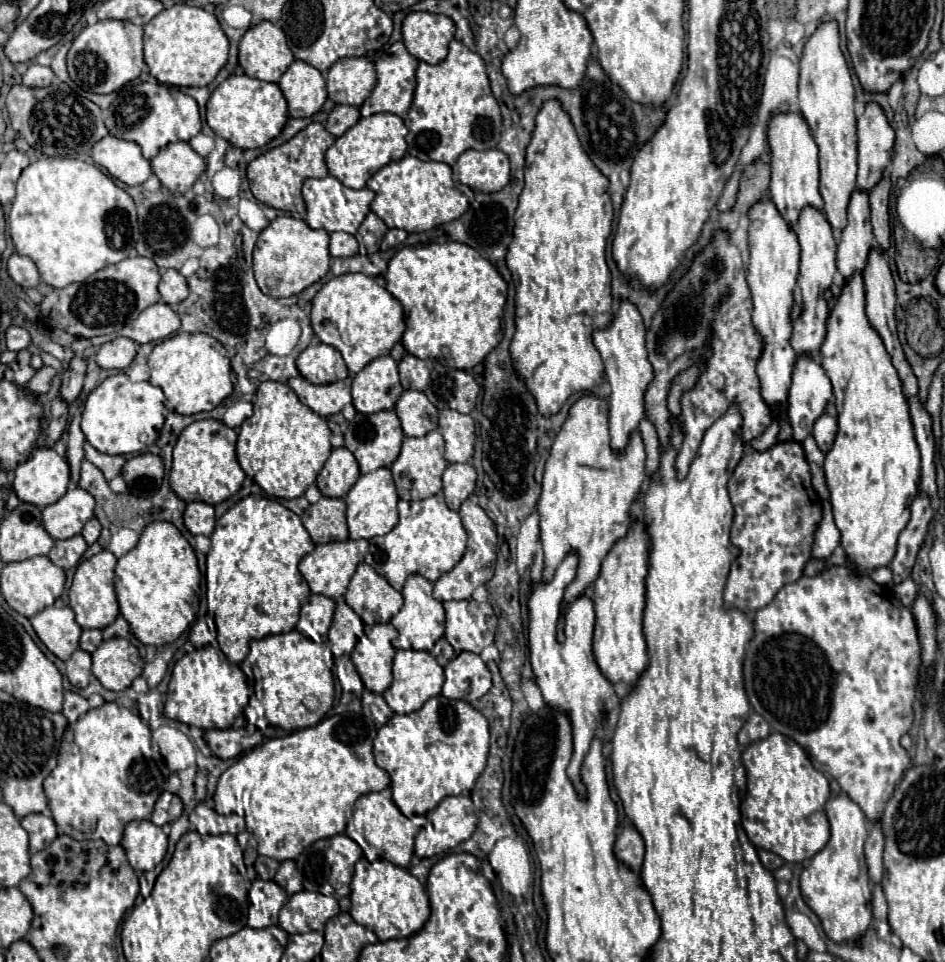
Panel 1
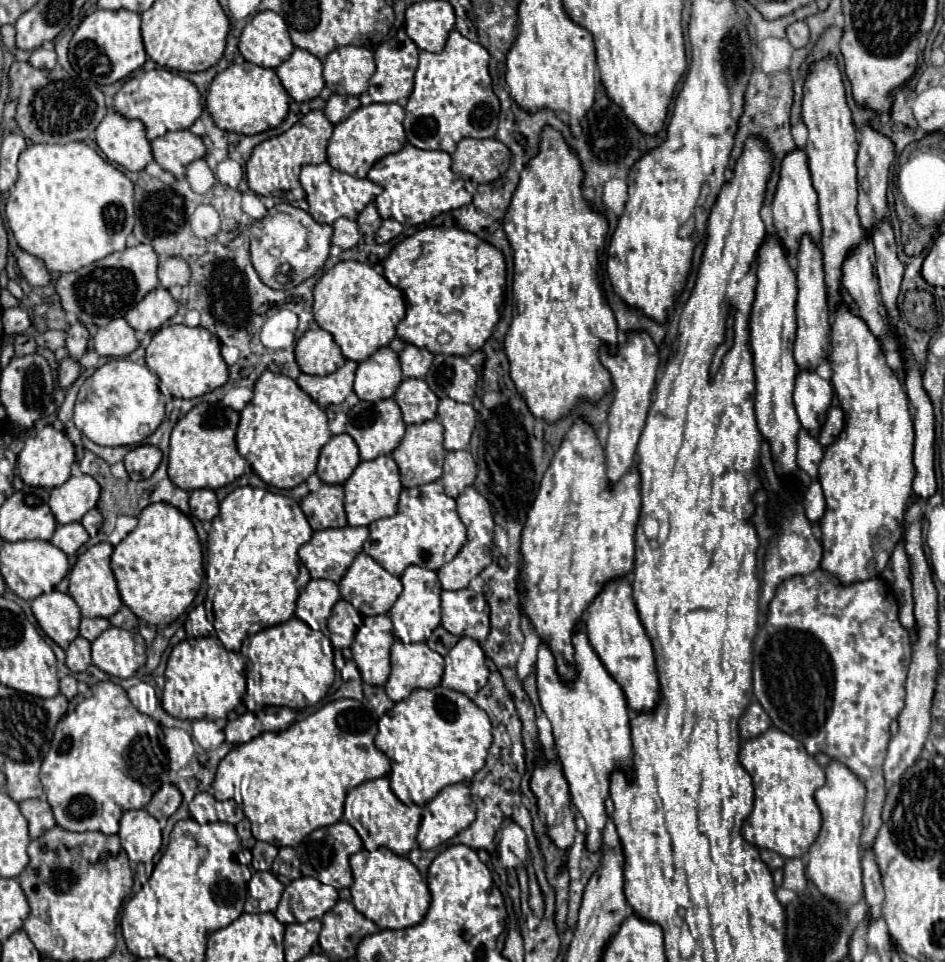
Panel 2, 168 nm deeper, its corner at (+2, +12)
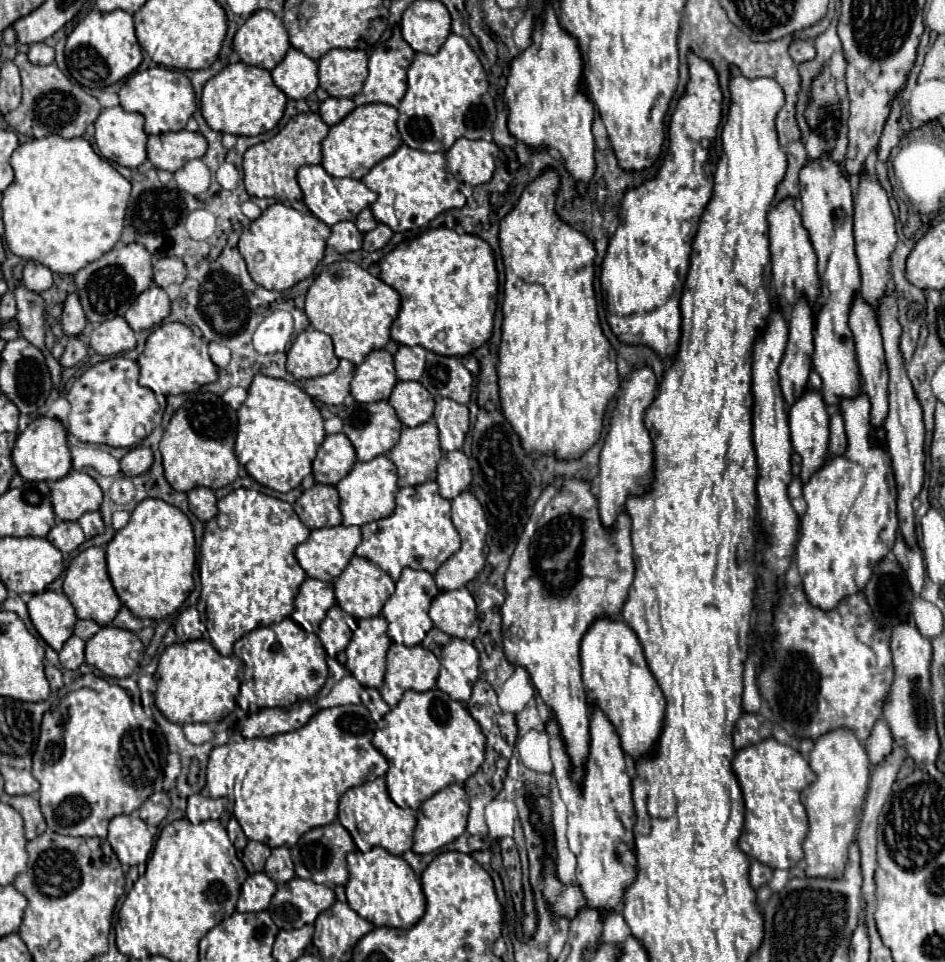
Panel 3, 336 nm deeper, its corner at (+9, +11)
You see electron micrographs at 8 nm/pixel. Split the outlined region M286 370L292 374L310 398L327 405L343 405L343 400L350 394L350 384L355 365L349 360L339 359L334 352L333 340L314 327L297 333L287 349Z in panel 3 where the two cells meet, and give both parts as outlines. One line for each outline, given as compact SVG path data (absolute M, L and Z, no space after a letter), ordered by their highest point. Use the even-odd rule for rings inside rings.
M314 327L297 333L287 352L286 370L298 383L330 374L339 364L332 338Z
M339 359L336 370L324 376L305 379L300 384L301 390L304 390L316 402L323 403L324 407L343 405L343 400L350 394L354 369L355 365L352 362Z

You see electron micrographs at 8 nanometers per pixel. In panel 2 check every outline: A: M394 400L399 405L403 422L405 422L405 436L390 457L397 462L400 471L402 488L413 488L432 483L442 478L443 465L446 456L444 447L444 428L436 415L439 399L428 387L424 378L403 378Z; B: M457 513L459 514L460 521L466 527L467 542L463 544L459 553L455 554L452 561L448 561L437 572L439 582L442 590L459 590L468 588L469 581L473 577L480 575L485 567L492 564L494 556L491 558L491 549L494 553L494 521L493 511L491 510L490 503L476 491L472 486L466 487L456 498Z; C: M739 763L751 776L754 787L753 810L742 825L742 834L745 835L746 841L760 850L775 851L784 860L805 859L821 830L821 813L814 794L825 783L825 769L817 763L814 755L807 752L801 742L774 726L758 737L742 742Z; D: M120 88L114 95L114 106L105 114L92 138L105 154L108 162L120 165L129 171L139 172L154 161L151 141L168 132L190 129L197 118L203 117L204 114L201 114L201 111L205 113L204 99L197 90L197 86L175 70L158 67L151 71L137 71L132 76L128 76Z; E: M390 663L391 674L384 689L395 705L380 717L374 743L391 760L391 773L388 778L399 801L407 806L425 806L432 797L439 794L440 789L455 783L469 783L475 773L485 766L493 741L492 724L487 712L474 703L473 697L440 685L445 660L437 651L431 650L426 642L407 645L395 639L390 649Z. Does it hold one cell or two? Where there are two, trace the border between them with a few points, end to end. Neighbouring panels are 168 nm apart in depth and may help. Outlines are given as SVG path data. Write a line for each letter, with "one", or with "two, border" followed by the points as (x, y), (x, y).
A: two, border (435, 418), (420, 422), (406, 426)
B: one
C: one
D: two, border (111, 109), (120, 112), (128, 118), (140, 120), (144, 124), (145, 135), (150, 141)
E: two, border (439, 685), (431, 688), (415, 688), (405, 698), (395, 702)

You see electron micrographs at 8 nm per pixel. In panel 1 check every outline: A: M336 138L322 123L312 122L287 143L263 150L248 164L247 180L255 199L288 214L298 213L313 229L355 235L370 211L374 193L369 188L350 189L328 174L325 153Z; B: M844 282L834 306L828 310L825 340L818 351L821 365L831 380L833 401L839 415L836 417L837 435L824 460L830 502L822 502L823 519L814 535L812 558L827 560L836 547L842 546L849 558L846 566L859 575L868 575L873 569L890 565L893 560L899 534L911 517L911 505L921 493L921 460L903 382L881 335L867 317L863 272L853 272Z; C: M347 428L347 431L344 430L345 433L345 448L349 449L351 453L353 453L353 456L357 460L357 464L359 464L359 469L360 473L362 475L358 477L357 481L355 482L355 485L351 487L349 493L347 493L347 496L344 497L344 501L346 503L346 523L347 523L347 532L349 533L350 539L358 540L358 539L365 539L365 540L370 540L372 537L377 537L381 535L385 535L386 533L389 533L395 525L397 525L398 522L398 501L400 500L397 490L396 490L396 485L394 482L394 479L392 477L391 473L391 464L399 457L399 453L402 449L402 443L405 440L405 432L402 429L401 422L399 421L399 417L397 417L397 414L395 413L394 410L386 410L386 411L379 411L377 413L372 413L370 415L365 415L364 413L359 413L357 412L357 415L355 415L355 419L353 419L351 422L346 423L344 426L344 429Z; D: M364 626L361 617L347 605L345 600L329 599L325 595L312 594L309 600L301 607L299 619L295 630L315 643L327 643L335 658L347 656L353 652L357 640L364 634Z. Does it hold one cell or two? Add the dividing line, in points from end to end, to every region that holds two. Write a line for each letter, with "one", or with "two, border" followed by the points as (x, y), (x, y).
A: two, border (328, 174), (322, 177), (307, 178), (302, 183), (301, 196), (305, 206), (305, 218)
B: two, border (830, 502), (834, 524), (840, 532), (840, 545)
C: two, border (389, 468), (380, 466), (362, 474)
D: two, border (337, 601), (327, 632), (327, 642)

